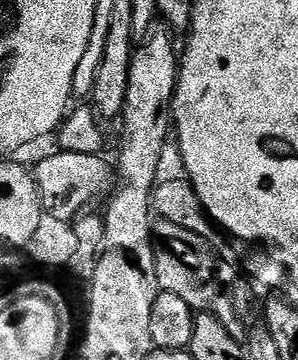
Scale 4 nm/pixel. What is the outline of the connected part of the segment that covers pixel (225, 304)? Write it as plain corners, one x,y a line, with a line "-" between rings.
158,220
152,231
158,253
156,278
159,289
184,298
184,302
188,302
195,313
214,316
226,327
228,334
232,334
234,340
245,341
251,323
250,311
254,308
251,281
242,280
241,274
228,261
221,260
214,253
215,245
200,238
200,234
192,234
192,230
184,230
181,226
172,226
172,222
167,220

